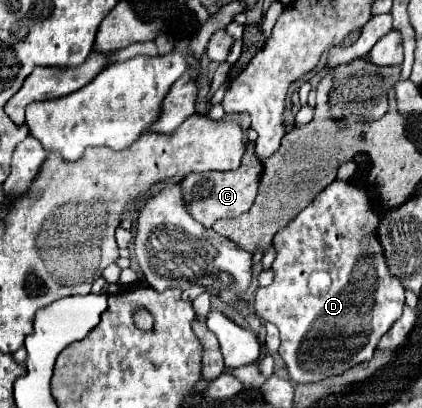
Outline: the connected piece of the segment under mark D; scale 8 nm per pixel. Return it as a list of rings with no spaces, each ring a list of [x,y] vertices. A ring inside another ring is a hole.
[[[333,181],[273,237],[277,247],[277,259],[273,263],[275,281],[269,287],[257,289],[255,313],[281,331],[279,355],[295,383],[323,381],[369,361],[379,339],[401,317],[405,291],[401,289],[401,281],[393,277],[385,265],[383,249],[375,233],[377,219],[379,213],[375,211],[367,189],[355,187],[347,181]]]

